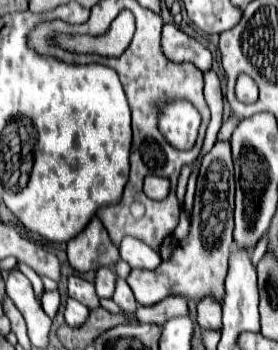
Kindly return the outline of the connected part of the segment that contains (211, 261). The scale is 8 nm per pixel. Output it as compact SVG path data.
M217 142L201 162L189 238L185 240L185 244L179 244L171 260L161 262L157 270L131 270L127 278L127 284L131 286L139 304L151 306L167 298L169 294L181 294L195 300L213 294L217 300L223 300L223 280L227 274L227 260L233 244L233 196L235 180L231 144Z

